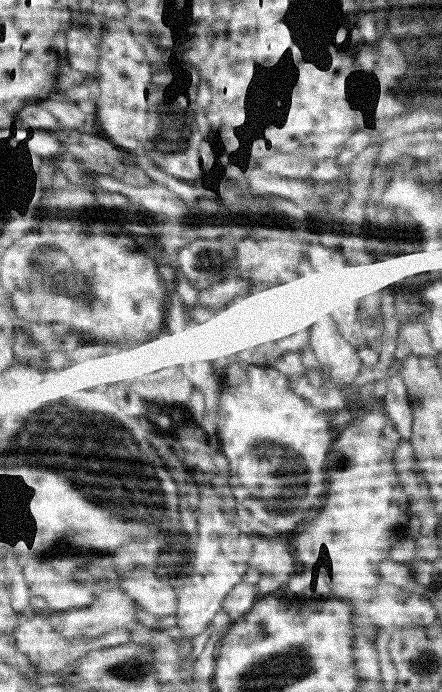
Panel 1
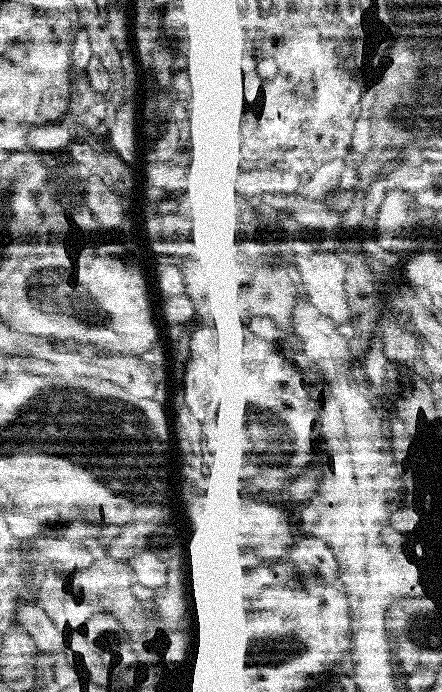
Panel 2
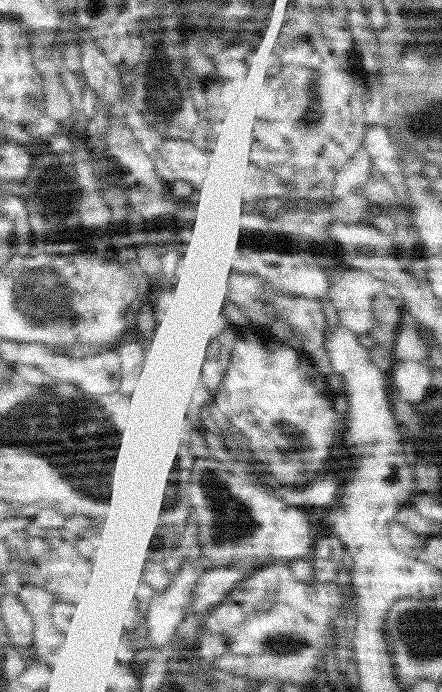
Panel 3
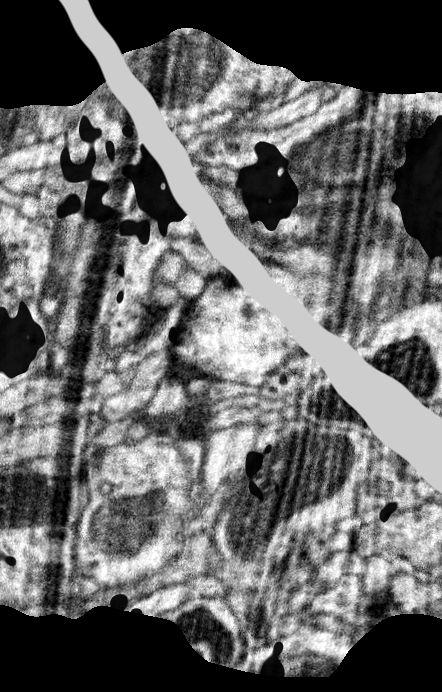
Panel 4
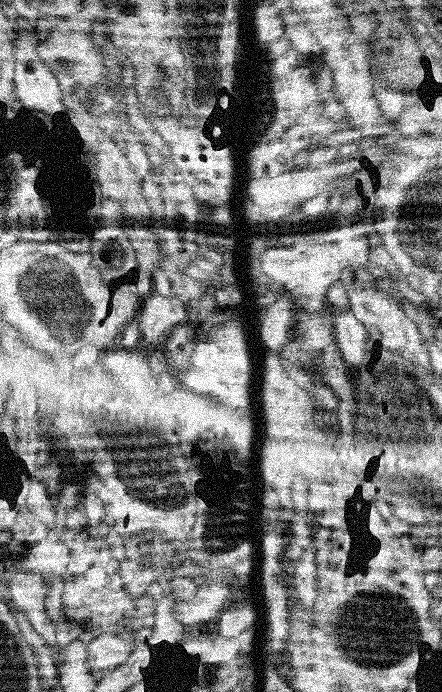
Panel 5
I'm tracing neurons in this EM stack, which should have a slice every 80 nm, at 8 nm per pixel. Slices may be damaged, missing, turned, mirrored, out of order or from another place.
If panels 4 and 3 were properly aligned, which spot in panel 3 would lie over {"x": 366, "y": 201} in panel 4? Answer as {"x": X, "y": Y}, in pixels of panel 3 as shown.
{"x": 398, "y": 454}

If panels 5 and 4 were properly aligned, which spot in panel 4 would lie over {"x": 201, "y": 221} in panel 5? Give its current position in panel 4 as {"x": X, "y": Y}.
{"x": 67, "y": 370}

